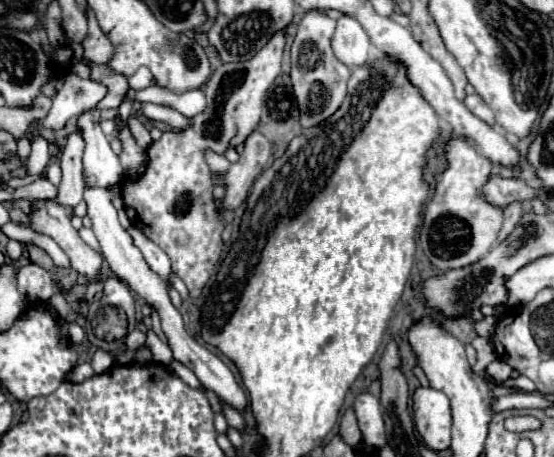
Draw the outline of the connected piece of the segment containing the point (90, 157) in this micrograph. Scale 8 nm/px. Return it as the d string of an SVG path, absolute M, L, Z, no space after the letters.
M81 113L79 127L87 145L83 155L83 169L87 183L93 187L107 187L107 185L119 183L123 179L121 163L115 151L111 151L109 139L103 135L93 115Z

